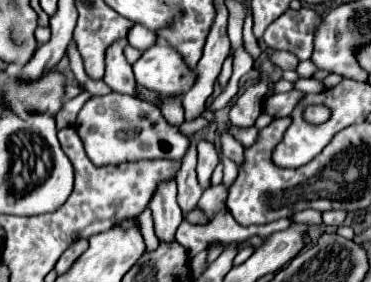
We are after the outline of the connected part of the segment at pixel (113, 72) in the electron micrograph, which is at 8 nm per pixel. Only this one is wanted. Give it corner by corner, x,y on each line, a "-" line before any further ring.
126,40
114,42
110,50
106,50
106,72
104,82
114,90
122,94
134,94
134,74
130,64
124,58
124,48
128,46

